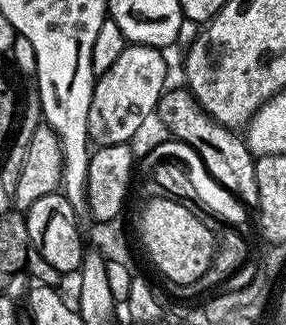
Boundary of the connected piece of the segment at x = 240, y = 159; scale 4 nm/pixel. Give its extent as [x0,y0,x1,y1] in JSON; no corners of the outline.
[157,88,260,207]

